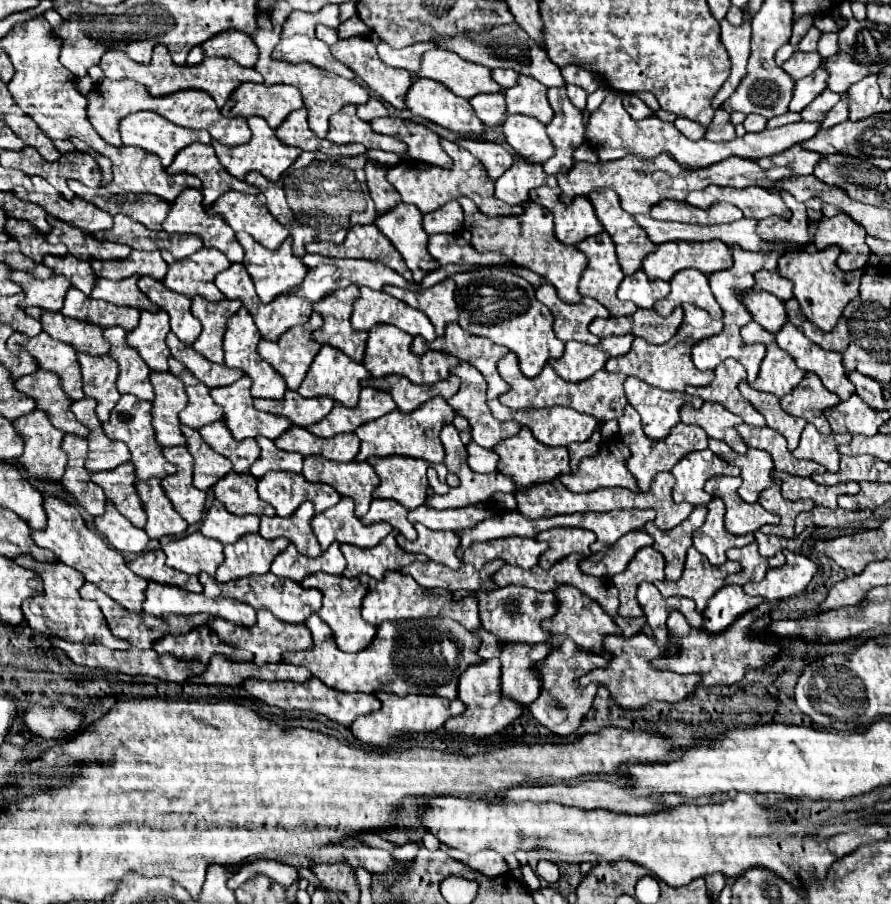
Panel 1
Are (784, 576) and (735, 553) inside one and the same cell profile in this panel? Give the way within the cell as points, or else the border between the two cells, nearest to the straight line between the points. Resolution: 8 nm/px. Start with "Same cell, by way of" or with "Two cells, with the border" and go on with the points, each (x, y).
Two cells, with the border (745, 587), (747, 583), (761, 582), (766, 577), (770, 568), (783, 566), (786, 563), (783, 551)

